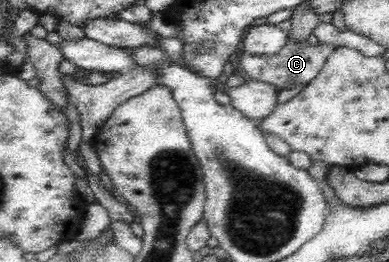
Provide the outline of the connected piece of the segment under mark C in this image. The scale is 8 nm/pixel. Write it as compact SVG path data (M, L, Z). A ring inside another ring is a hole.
M287 34L286 44L276 54L265 56L243 53L237 71L247 79L267 82L279 94L284 90L292 90L301 85L307 86L307 84L313 82L323 72L323 65L325 65L325 62L329 62L329 56L333 52L337 52L338 48L331 44L319 42L315 46L308 42L295 43L290 34Z

